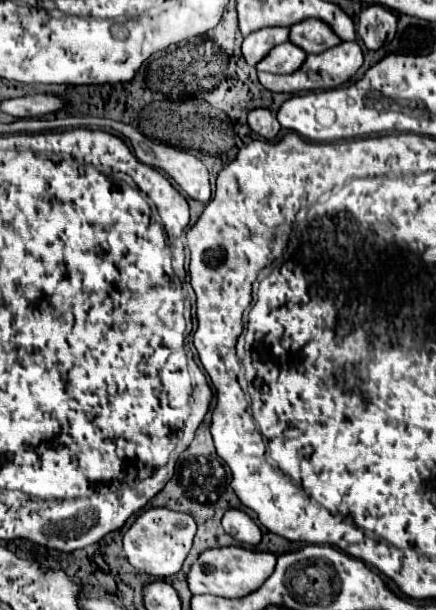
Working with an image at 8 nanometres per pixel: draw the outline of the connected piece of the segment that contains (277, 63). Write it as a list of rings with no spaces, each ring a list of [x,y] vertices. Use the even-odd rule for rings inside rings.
[[[286,41],[274,47],[274,51],[270,51],[270,55],[266,55],[266,59],[262,59],[256,65],[256,69],[268,71],[268,73],[292,73],[304,63],[304,59],[306,59],[306,51]]]

